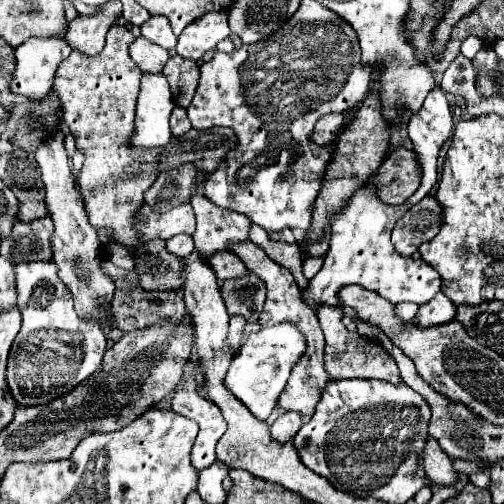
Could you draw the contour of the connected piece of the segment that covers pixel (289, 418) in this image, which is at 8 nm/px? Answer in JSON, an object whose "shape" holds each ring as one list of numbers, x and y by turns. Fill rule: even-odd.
{"shape":[[286,412,282,414,272,426,270,426,270,434,276,442,284,444,288,440,294,438,294,434,302,428,302,418,298,418,298,414,294,412]]}

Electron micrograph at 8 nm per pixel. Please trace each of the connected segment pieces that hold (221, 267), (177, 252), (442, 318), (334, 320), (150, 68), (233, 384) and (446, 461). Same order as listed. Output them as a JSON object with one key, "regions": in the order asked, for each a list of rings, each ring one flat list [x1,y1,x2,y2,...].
{"regions":[[[226,252,226,254,216,254,214,258,208,260,210,266,214,268,216,276,220,280,228,280,228,278,244,278,248,274,248,268,242,260,236,258,236,254]],[[178,234,170,240,166,240,166,250,178,258,186,258,186,256,194,256,198,254,194,250,194,240,192,236,186,236,186,234]],[[438,292,430,302,422,304,416,312,416,316,412,318,410,324,424,324,424,326,440,326,442,322,450,322,454,320,454,302,450,302,450,298,446,298,442,292]],[[318,304,314,306,314,312,318,314,320,326,326,336,326,352,324,352,324,362,326,362,326,372,330,374,332,380,342,380,342,378,376,378,376,380,388,380,392,384,402,382,398,366,394,358,376,342,370,342,362,338,358,332,350,332,342,324,342,310,334,308,330,304]],[[138,36,130,44,130,58,140,66,142,72,158,74,164,68,164,64,168,62,170,54,164,48,160,48,156,44,152,44,150,40,146,40,144,36]],[[280,324,280,326,272,326,272,328,262,328,254,334,250,334,238,356,232,358,230,370,224,378,224,386,260,420,266,420,270,416,270,412,274,410,280,392,286,386,286,380,290,376,290,370,294,366,294,362,302,356,304,350,304,342,302,342,302,334,298,334,296,326,290,324]],[[430,438,430,442,426,444,426,450,422,454,422,464,428,478,434,484,454,486,458,482,458,472,454,470,450,456,438,446,438,442,434,442,434,438]]]}

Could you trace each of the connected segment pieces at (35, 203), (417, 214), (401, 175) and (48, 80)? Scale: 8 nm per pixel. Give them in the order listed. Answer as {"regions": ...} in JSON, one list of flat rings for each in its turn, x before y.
{"regions":[[[22,186,18,198,20,198,20,216,18,216,20,222,32,222,48,214,44,204,44,194,42,192,38,194,38,188]],[[434,196,422,198,422,202,414,204,394,226,392,244,402,256,412,256,418,246,426,240,432,240,444,220,444,212,440,202]],[[394,148,376,174,378,196,386,204,404,204,420,186,422,168,412,148]],[[28,38,16,48,16,72,10,90,30,98,44,98,52,90,58,64,70,52,72,48,66,38]]]}

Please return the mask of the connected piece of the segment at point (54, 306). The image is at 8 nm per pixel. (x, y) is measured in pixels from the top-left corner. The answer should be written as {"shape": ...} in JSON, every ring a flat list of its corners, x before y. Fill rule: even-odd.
{"shape":[[18,262,14,274,22,328,8,356,6,382,18,404,46,404,102,368,106,336,98,322,88,322,76,314,54,262]]}

